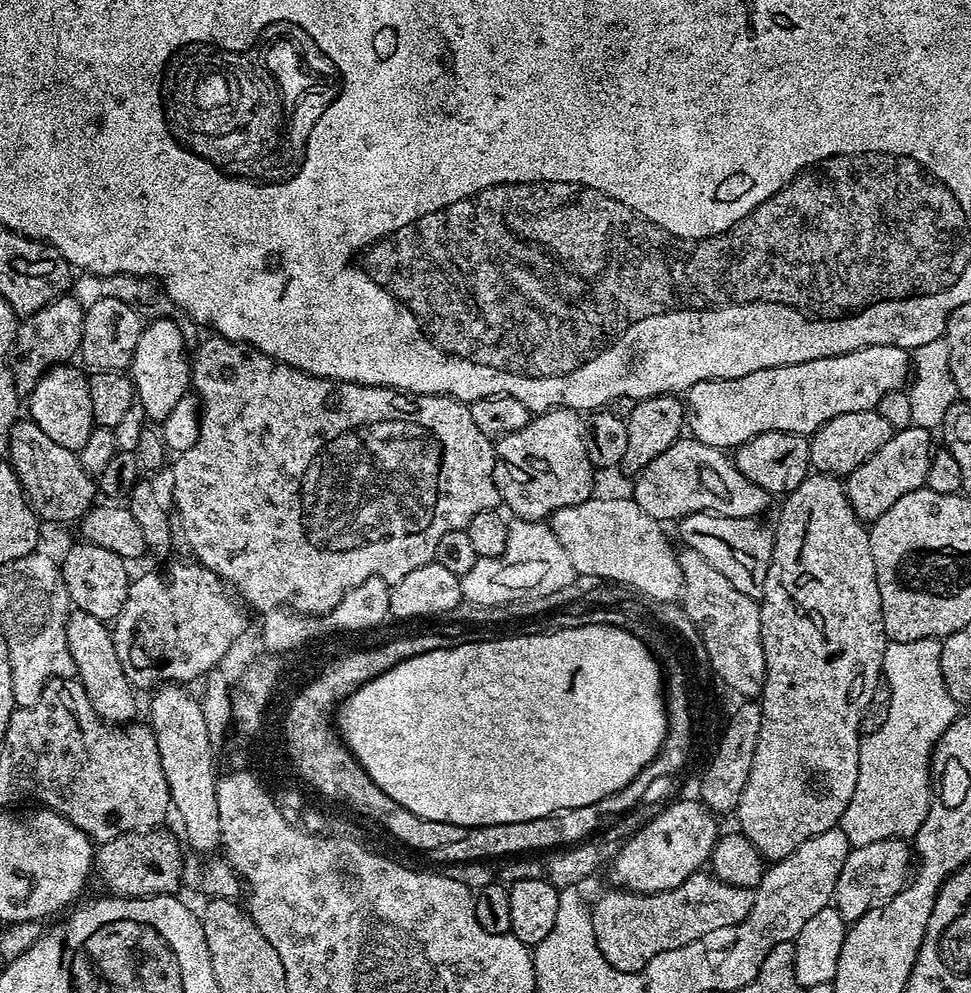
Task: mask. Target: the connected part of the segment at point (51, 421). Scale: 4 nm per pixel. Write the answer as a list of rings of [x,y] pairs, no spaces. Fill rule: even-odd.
[[[71,363],[58,364],[34,386],[34,390],[27,397],[27,415],[50,438],[58,442],[58,446],[66,446],[66,450],[79,453],[80,447],[90,438],[94,427],[92,407],[90,406],[90,392],[88,390],[88,376],[79,367],[72,368]]]

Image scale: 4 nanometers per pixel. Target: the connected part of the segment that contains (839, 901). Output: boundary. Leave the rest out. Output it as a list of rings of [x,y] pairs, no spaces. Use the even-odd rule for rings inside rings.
[[[903,839],[870,842],[870,846],[852,848],[838,874],[836,889],[832,895],[838,914],[845,922],[855,922],[872,908],[884,904],[910,883],[914,871],[914,852]]]

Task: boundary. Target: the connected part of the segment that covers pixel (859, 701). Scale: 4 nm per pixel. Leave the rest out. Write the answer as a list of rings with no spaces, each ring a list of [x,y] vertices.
[[[810,474],[793,492],[787,493],[783,500],[784,505],[780,508],[780,521],[774,524],[772,561],[770,570],[766,574],[764,595],[758,600],[762,650],[766,662],[764,690],[758,697],[758,703],[764,709],[762,730],[758,734],[754,762],[750,762],[750,778],[746,778],[746,790],[742,790],[734,813],[734,819],[740,823],[737,824],[739,832],[750,842],[754,842],[754,846],[768,862],[778,862],[782,858],[786,858],[791,852],[798,850],[798,846],[802,846],[802,842],[837,827],[846,806],[850,806],[850,798],[854,798],[854,790],[858,786],[858,754],[862,739],[860,719],[877,684],[881,683],[886,647],[884,623],[882,622],[882,598],[878,594],[874,558],[870,554],[869,529],[856,519],[854,510],[848,501],[845,485],[834,476]]]

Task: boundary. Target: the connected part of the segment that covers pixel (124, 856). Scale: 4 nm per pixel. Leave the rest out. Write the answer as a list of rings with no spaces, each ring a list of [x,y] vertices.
[[[141,830],[139,832],[127,832],[113,840],[105,840],[95,849],[94,864],[98,869],[98,876],[104,879],[104,884],[113,896],[126,896],[135,898],[138,896],[166,896],[179,893],[184,875],[185,853],[180,853],[181,841],[171,836],[164,830]]]

